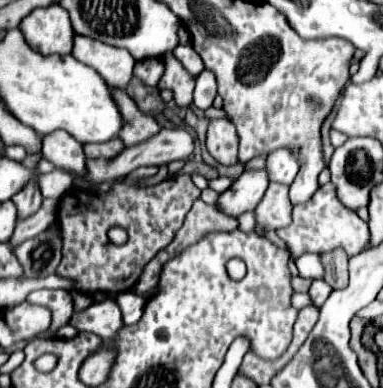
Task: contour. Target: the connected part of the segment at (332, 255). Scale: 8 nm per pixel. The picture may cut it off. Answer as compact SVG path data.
M336 248L336 252L326 252L320 260L324 264L322 280L332 288L344 288L348 282L348 254L342 248Z

